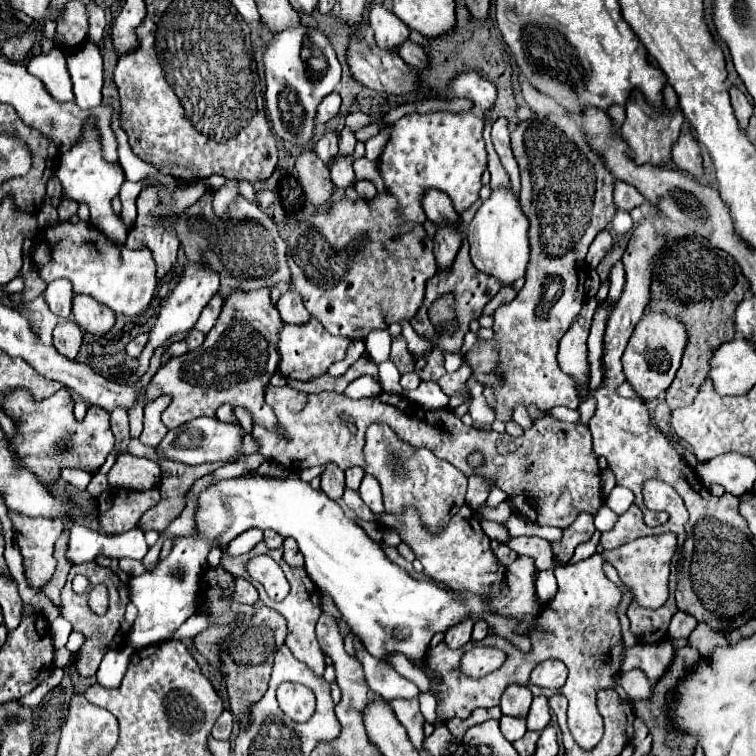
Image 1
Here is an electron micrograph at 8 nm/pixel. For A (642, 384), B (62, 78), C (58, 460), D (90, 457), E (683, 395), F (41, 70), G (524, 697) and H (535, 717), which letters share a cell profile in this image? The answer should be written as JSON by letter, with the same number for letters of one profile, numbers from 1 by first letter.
{"A":1,"B":2,"C":3,"D":3,"E":4,"F":2,"G":5,"H":6}

